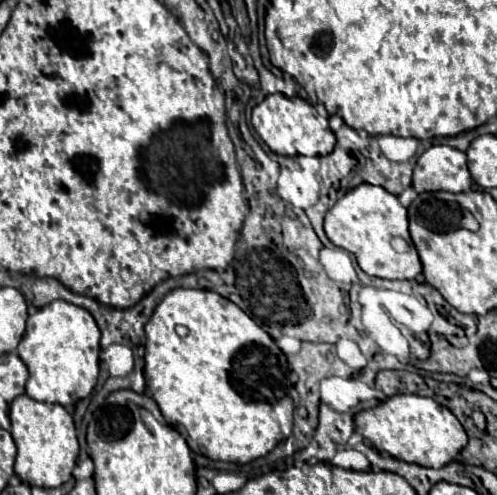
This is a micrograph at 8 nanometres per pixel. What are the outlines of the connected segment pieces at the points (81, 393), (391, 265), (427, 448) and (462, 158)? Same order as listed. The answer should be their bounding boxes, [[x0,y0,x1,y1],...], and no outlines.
[[16,299,100,407],[324,183,422,279],[354,395,468,469],[412,145,472,193]]

